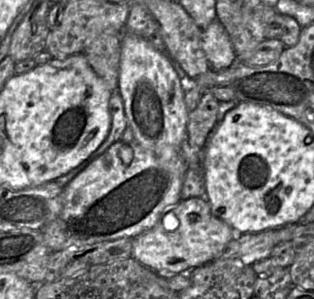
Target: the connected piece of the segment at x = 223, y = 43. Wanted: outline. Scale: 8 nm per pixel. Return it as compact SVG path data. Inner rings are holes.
M217 18L203 29L201 46L211 67L215 69L229 68L237 60L230 36Z

